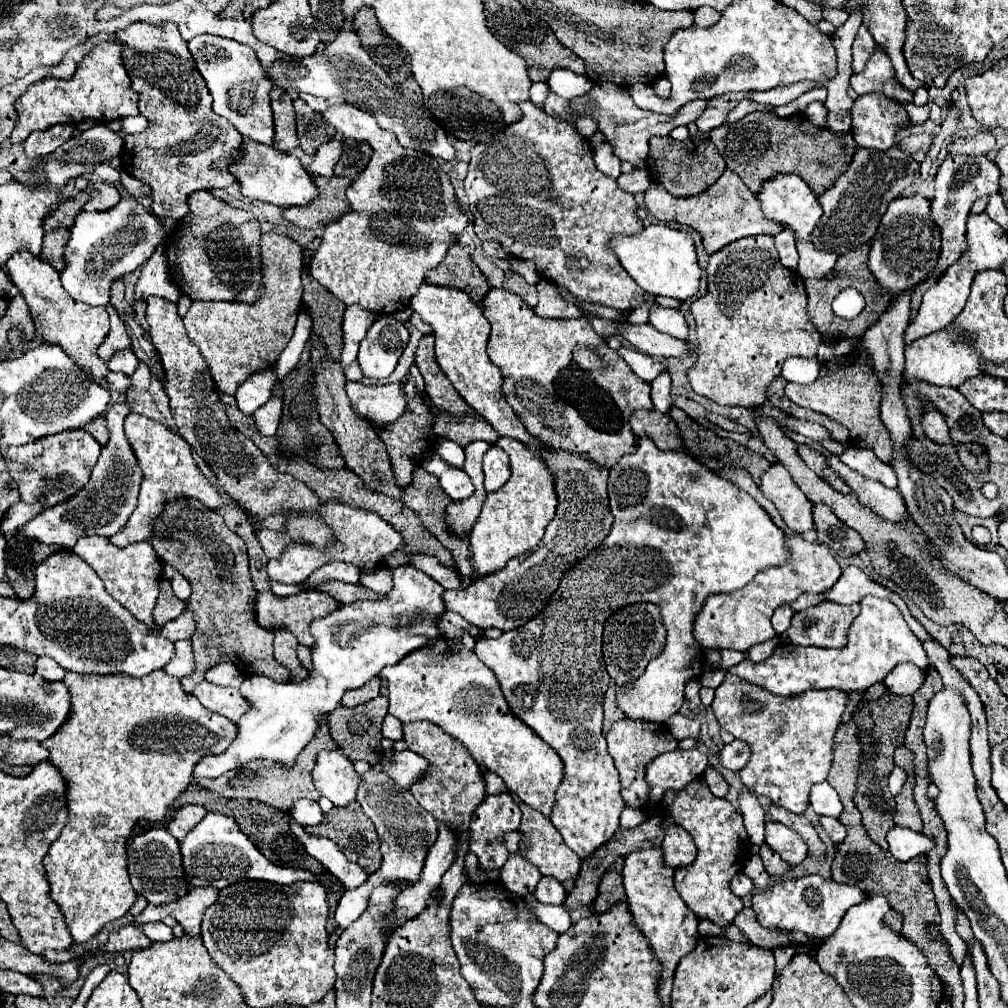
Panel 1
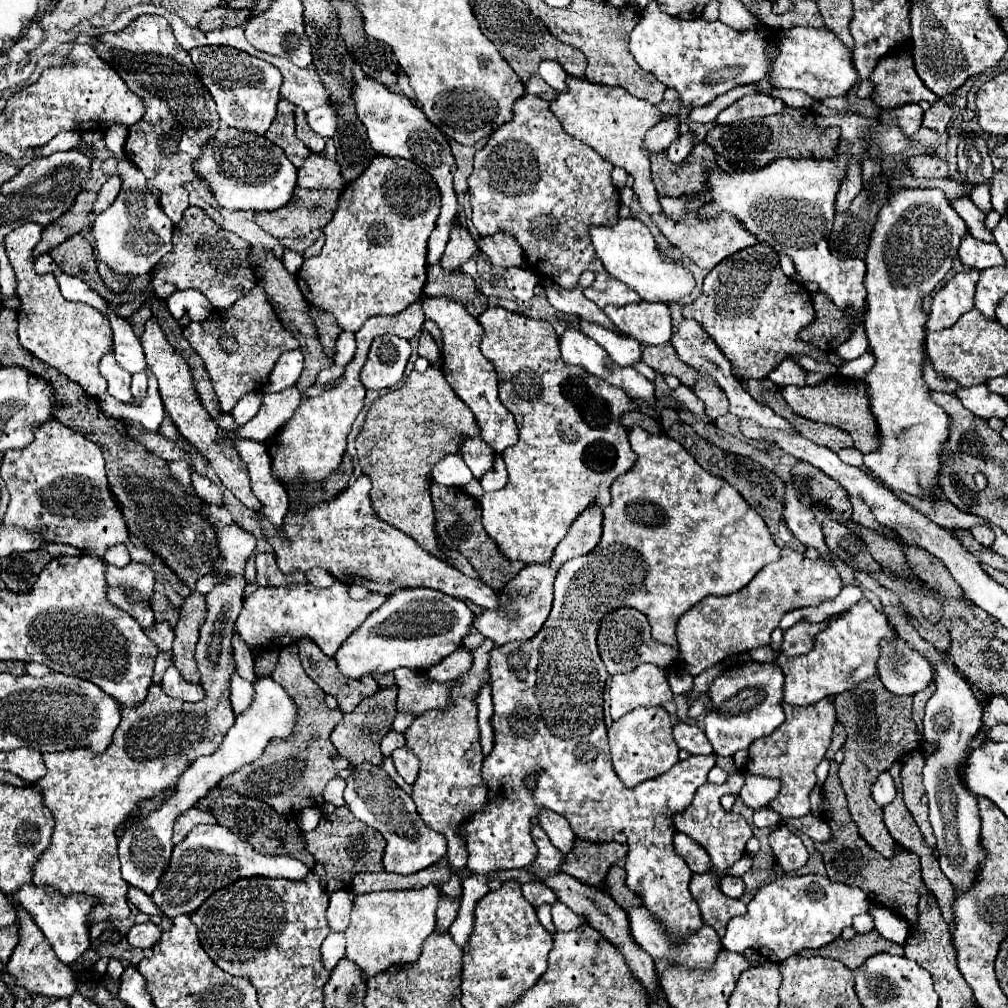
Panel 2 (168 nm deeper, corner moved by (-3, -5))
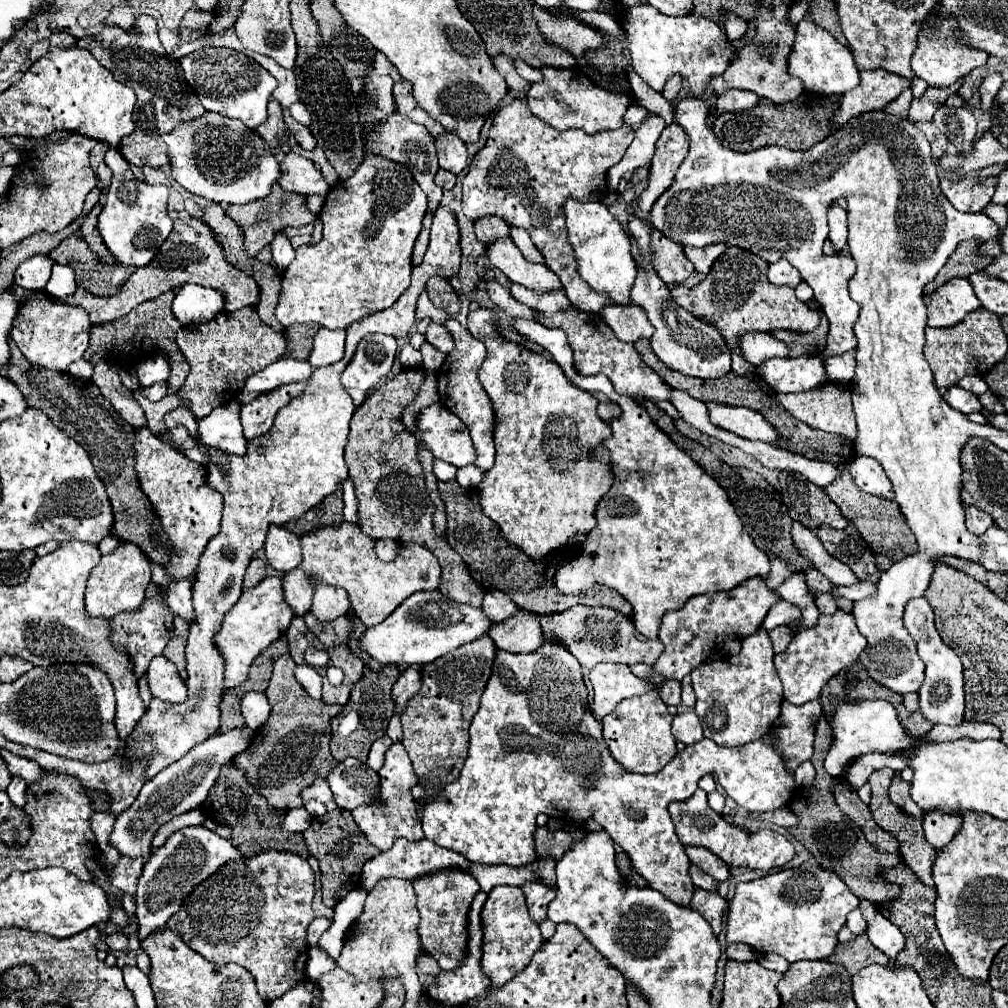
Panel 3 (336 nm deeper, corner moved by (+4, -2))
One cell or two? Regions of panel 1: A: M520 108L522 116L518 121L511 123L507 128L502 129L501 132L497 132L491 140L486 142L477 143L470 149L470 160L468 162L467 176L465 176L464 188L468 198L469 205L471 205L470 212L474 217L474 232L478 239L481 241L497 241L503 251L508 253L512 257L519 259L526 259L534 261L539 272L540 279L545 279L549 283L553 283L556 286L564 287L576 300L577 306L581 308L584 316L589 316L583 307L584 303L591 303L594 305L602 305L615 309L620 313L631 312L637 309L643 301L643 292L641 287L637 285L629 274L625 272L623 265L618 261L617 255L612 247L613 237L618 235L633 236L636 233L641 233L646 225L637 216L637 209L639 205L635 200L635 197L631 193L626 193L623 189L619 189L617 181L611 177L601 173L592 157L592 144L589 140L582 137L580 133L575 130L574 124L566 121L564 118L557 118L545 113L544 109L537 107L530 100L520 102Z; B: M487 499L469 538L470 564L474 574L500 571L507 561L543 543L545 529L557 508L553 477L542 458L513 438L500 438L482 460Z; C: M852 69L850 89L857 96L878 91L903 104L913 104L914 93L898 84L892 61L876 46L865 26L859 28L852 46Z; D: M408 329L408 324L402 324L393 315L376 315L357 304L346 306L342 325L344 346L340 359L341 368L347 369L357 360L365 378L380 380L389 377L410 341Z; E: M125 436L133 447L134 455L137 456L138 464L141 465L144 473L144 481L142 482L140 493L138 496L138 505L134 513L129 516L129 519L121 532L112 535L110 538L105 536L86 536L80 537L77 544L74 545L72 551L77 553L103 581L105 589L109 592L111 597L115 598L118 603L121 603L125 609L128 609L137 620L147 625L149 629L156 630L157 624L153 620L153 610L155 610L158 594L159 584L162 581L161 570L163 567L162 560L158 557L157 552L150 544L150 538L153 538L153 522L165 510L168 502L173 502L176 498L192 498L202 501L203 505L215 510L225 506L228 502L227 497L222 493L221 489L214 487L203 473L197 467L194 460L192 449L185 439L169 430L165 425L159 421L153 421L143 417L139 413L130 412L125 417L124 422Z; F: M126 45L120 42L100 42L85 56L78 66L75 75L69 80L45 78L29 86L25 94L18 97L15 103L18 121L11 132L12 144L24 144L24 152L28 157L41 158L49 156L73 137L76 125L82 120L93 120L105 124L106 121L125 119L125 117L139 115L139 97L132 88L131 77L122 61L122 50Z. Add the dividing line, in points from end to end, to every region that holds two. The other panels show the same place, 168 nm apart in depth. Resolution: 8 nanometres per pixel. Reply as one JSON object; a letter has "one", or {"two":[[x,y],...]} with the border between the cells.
{"A":"one","B":{"two":[[495,444],[498,444],[508,456],[510,474],[499,488],[492,490],[488,494]]},"C":{"two":[[876,46],[865,66],[860,71],[853,72]]},"D":{"two":[[377,315],[359,342],[357,359]]},"E":{"two":[[110,538],[118,546],[124,546],[134,541],[149,542]]},"F":{"two":[[75,125],[72,123],[57,123],[47,128],[34,130],[23,141],[24,143]]}}

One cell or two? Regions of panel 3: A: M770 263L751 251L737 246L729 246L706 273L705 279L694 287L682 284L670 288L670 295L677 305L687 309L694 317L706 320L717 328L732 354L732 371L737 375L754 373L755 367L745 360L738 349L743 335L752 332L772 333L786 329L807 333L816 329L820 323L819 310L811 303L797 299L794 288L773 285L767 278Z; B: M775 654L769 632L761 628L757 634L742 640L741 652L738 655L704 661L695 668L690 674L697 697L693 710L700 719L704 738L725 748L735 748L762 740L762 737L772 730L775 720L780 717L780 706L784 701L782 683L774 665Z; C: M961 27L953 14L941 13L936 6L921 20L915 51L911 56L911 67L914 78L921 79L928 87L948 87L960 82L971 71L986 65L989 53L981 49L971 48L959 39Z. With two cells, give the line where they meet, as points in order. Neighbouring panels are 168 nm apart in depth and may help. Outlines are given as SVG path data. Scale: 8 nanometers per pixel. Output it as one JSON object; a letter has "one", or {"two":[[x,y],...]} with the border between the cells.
{"A":"one","B":"one","C":"one"}

